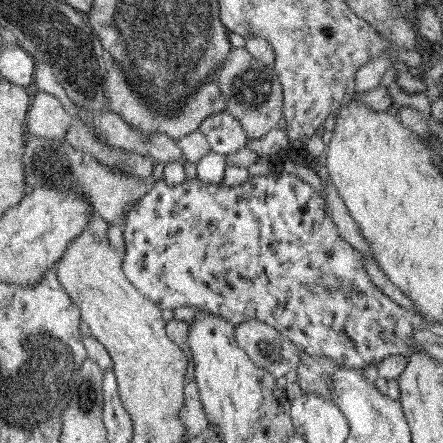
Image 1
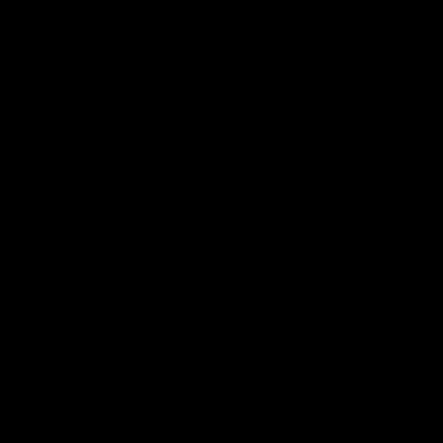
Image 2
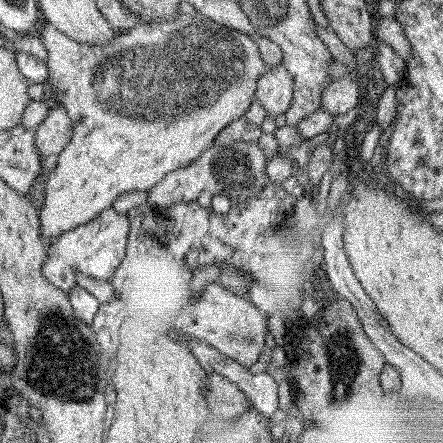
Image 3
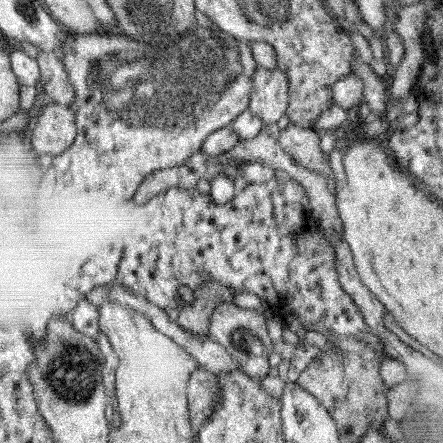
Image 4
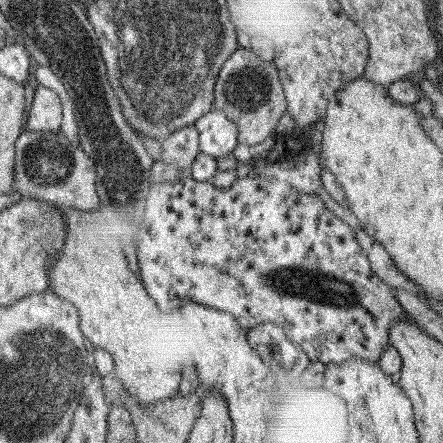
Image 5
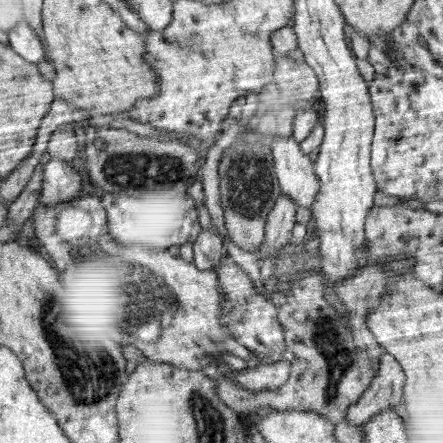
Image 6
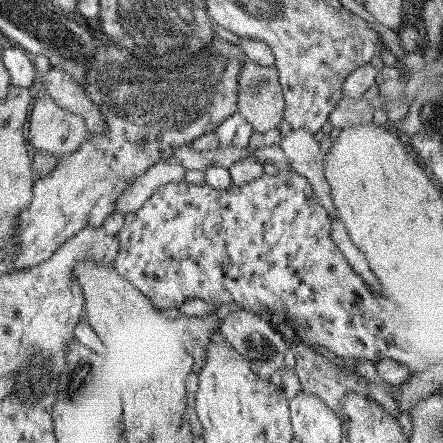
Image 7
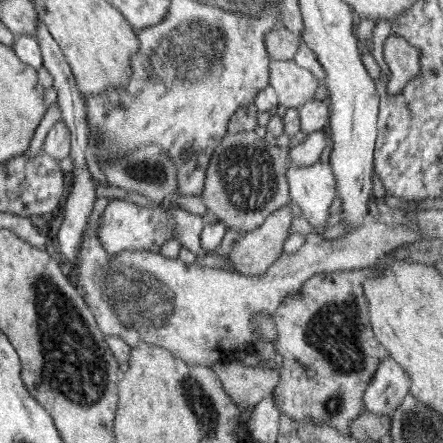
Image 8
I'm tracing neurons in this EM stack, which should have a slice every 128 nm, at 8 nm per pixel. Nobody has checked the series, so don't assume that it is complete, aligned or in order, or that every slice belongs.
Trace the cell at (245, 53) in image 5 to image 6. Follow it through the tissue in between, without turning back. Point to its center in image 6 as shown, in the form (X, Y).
(294, 80)

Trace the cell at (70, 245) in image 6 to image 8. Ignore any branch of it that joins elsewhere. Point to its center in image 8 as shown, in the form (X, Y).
(147, 299)

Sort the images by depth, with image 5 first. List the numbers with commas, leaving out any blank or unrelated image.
5, 1, 7, 4, 3, 8, 6

